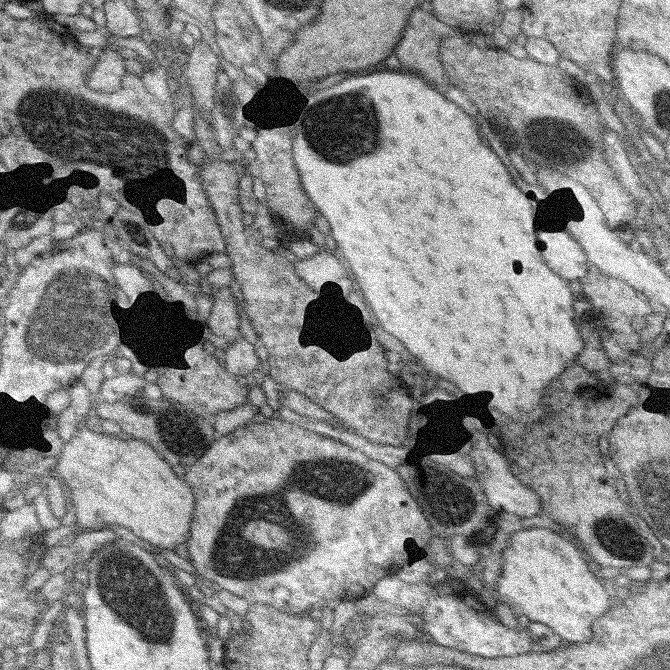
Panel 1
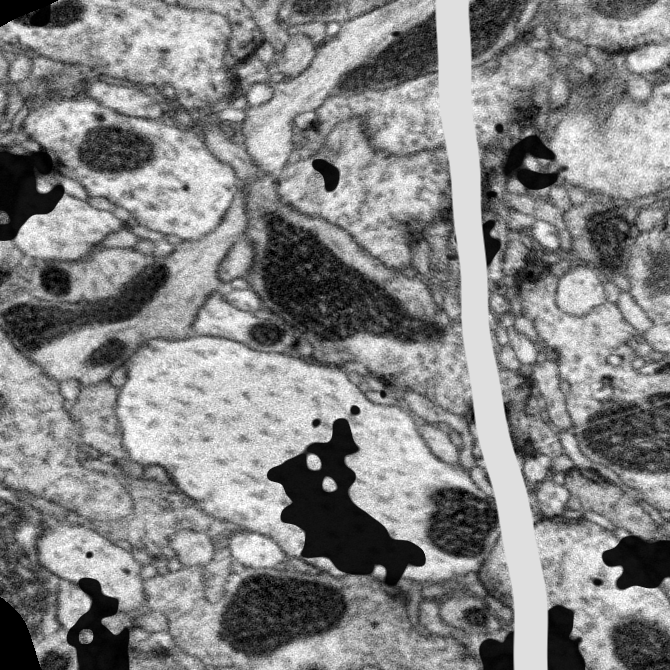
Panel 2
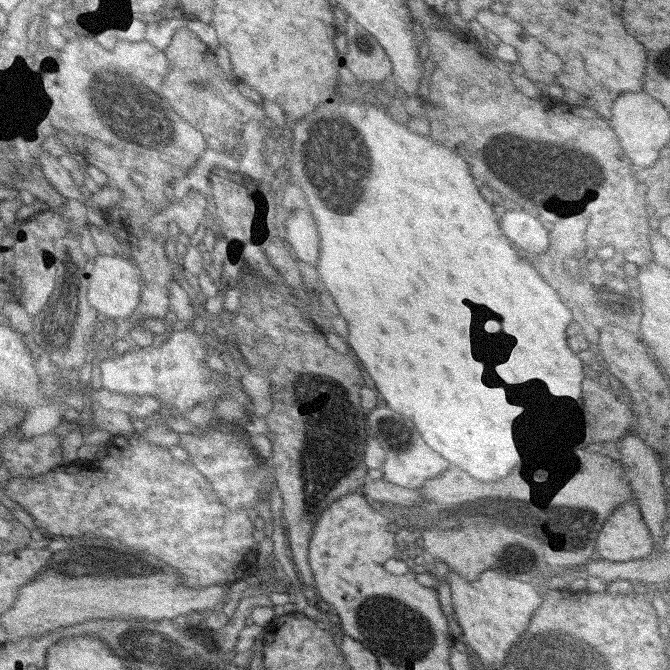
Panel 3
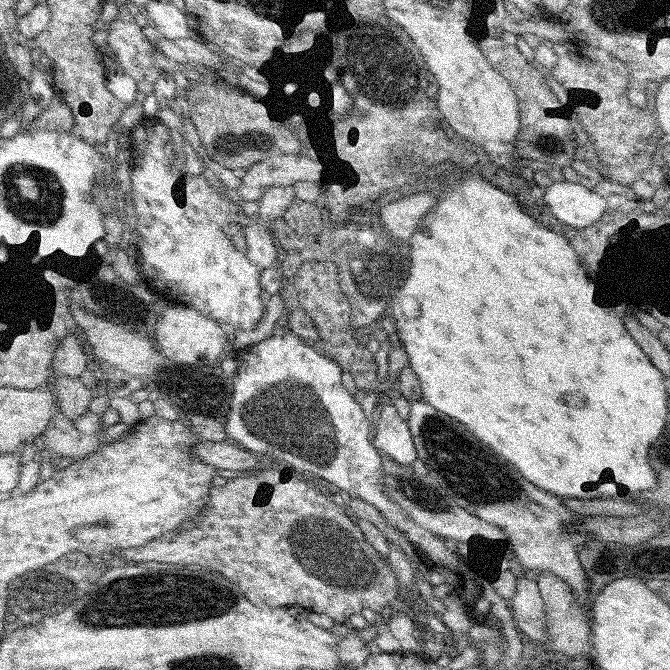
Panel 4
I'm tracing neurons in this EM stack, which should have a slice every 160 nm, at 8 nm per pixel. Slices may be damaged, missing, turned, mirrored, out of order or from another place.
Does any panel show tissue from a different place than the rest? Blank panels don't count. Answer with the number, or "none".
none

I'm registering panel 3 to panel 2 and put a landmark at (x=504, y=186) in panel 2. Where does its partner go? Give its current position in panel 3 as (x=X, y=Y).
(x=130, y=425)

